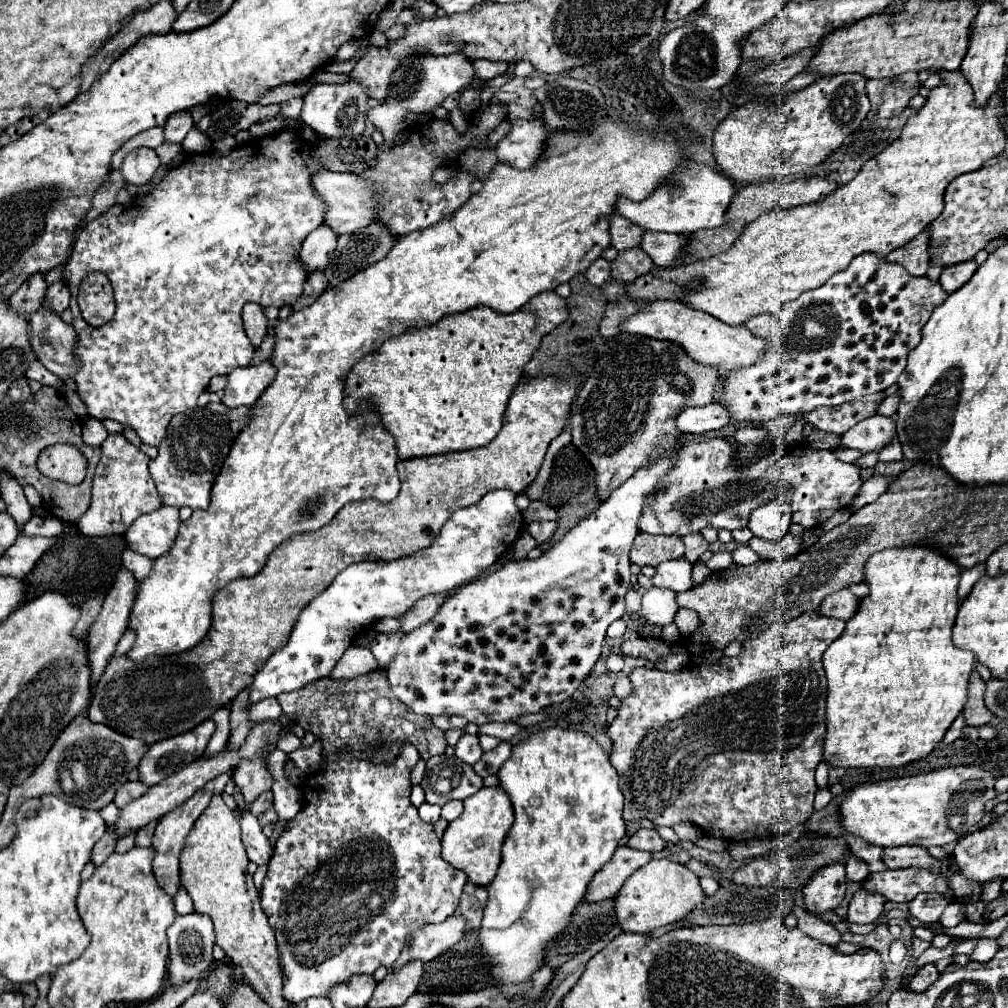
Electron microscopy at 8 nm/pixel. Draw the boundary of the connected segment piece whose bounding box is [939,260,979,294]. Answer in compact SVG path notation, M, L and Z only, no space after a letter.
M969 260L967 264L957 264L955 268L945 268L941 272L941 288L947 292L947 294L953 294L955 290L959 290L963 284L967 284L967 280L971 280L971 276L975 274L977 270L977 262L975 260Z

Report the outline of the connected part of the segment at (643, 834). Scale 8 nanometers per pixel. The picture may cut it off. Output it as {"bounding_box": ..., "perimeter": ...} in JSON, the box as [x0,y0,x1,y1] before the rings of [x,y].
{"bounding_box":[627,828,667,852],"perimeter":[[[641,828],[637,830],[629,842],[627,842],[629,848],[635,848],[635,850],[647,850],[647,852],[661,852],[667,842],[659,836],[657,830],[647,830],[647,828]]]}

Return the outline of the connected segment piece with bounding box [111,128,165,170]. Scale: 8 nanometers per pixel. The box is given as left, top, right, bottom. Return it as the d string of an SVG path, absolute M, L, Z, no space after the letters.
M151 128L151 130L145 130L145 132L137 134L137 136L133 136L129 142L125 142L125 144L115 152L115 156L113 156L113 160L111 160L111 162L113 162L113 164L111 164L111 170L119 170L123 158L125 158L129 152L133 152L133 150L137 150L137 148L143 148L143 146L147 146L147 148L157 148L157 146L161 146L163 142L165 142L163 128Z

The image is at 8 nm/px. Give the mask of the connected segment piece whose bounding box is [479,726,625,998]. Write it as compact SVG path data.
M561 726L539 730L515 744L511 758L499 768L497 778L513 804L515 822L503 844L499 872L491 888L487 888L489 902L483 912L479 942L483 952L495 962L493 984L503 988L507 996L521 998L529 988L525 980L543 964L543 946L547 946L547 942L559 934L559 928L571 920L571 912L583 900L591 876L611 860L623 838L623 794L617 784L617 772L601 746L589 734Z

